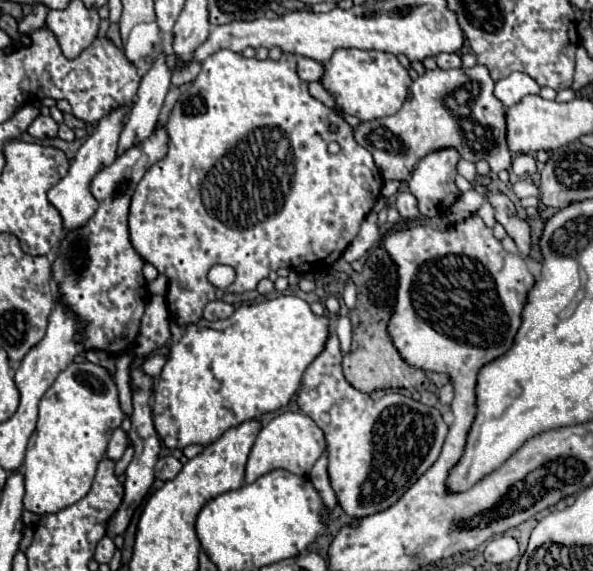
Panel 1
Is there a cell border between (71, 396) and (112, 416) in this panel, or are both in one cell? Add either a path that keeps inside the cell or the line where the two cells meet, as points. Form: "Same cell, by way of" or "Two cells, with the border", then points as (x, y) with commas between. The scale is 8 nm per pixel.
Same cell, by way of (99, 417)

